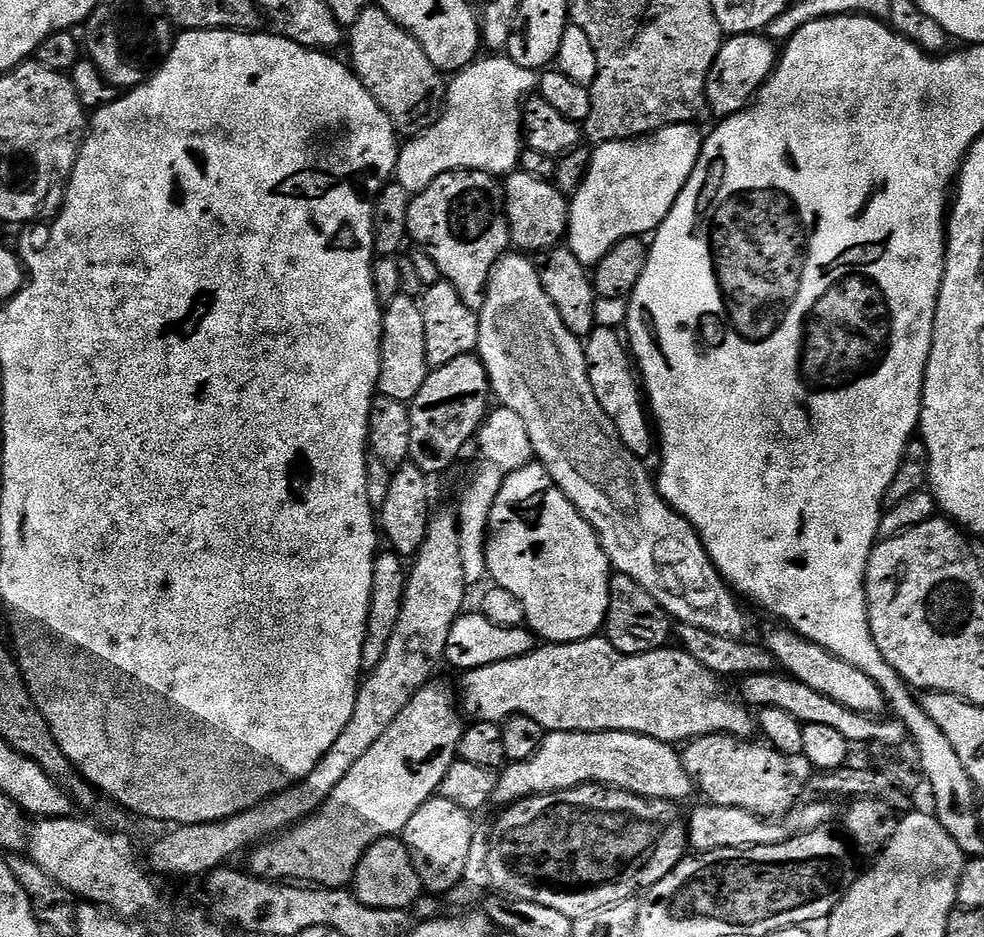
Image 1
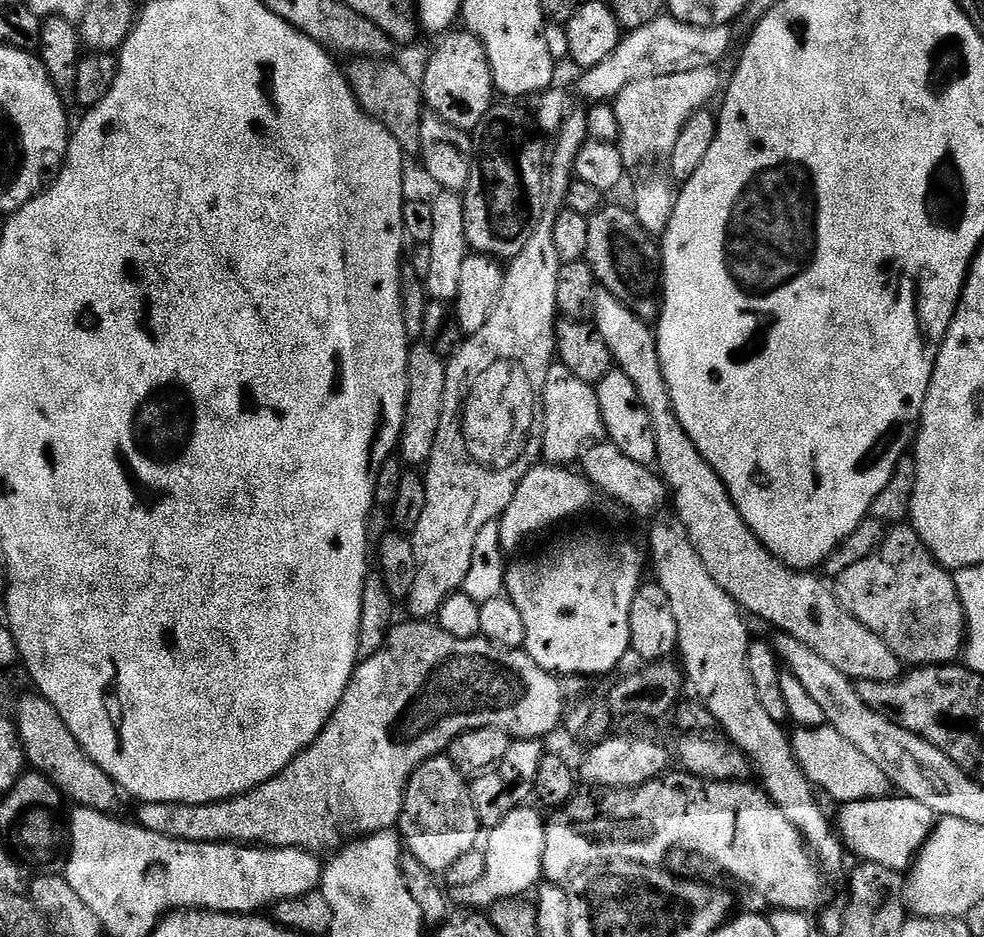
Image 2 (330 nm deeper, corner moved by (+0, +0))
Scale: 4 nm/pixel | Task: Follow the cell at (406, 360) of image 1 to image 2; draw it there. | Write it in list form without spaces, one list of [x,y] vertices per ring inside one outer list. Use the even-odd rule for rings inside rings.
[[[416,342],[408,350],[408,397],[404,407],[404,425],[400,431],[398,456],[405,465],[427,465],[432,456],[434,442],[438,438],[438,426],[442,418],[442,406],[446,394],[445,357],[427,342]]]

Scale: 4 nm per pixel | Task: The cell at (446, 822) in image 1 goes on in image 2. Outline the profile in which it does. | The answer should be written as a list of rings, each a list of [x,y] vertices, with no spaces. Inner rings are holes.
[[[444,754],[425,762],[408,780],[398,832],[407,855],[418,858],[426,870],[437,874],[447,873],[448,868],[462,858],[462,854],[477,847],[476,835],[481,835],[482,829],[468,785],[466,777]]]

